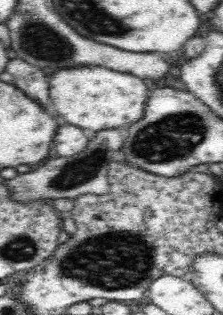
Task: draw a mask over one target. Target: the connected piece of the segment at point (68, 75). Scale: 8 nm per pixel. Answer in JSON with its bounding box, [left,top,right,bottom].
[49,66,147,130]

